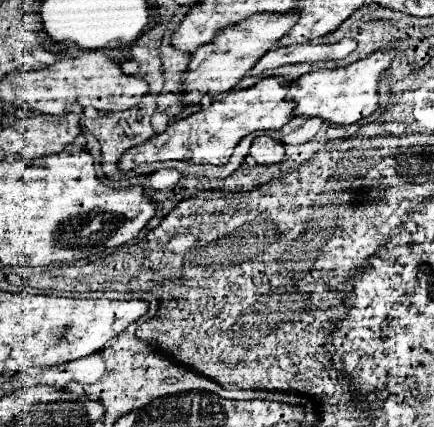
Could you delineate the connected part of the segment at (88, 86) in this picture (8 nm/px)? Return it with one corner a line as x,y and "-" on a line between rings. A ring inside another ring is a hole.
86,52
80,58
60,58
56,64
38,70
38,72
24,72
24,88
20,90
18,98
26,102
32,110
42,114
62,116
66,108
72,104
80,104
82,108
92,106
100,112
118,112
134,108
142,98
148,94
148,82
140,76
128,76
120,70
120,66
106,58
102,52

